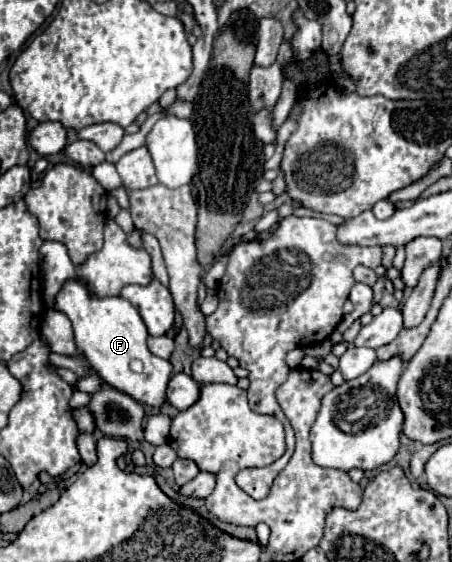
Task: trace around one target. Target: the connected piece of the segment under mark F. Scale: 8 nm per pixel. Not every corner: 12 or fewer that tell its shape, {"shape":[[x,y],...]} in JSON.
{"shape":[[67,280],[53,310],[113,388],[161,408],[169,360],[125,298]]}

